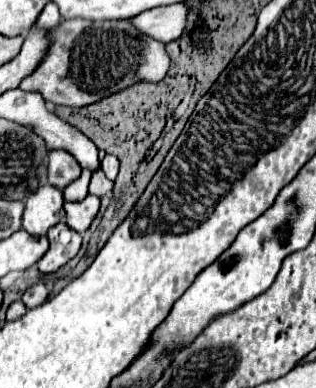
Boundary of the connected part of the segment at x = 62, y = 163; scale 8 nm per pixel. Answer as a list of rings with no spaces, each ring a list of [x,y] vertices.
[[[52,149],[50,151],[50,163],[48,163],[48,183],[64,189],[70,181],[80,177],[82,167],[74,161],[74,157],[70,157],[70,153],[62,151],[62,149]]]

